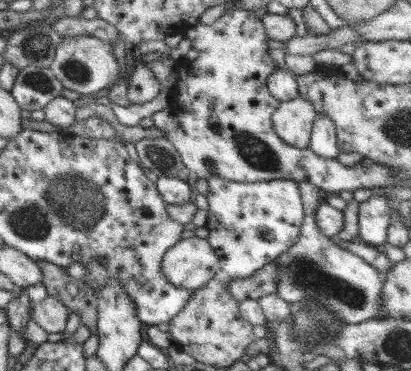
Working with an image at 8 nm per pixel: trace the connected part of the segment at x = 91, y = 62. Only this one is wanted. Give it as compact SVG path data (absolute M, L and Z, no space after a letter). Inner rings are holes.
M88 36L62 39L55 50L49 69L64 88L82 96L89 96L102 89L107 89L115 82L119 73L118 63L112 53L111 45Z

